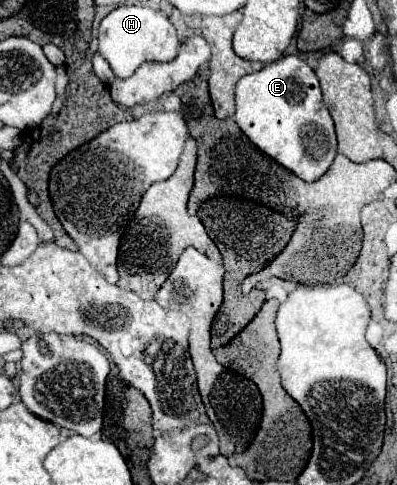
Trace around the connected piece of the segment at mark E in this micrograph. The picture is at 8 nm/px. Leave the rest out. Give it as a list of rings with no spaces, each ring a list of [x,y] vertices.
[[[294,54],[282,56],[276,62],[266,64],[260,72],[254,72],[254,74],[248,74],[248,76],[240,78],[240,82],[236,84],[236,114],[234,114],[234,120],[236,120],[238,128],[264,154],[274,158],[284,168],[292,170],[304,182],[312,182],[318,176],[322,176],[330,168],[330,164],[336,156],[334,122],[330,118],[330,112],[328,112],[326,104],[322,102],[322,92],[320,92],[318,78],[316,78],[314,70],[302,58],[298,58]]]

